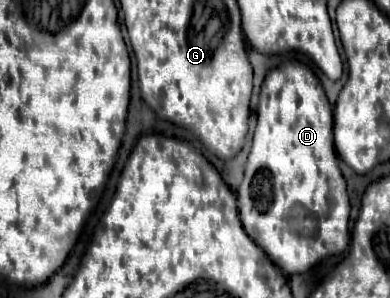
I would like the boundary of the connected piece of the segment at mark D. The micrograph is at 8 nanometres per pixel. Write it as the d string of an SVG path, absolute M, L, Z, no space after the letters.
M296 59L274 67L262 83L258 125L254 131L244 181L238 187L236 195L240 219L246 233L288 275L304 273L324 257L344 253L344 249L348 247L350 199L346 193L346 179L342 179L342 171L338 167L334 151L332 105L314 71Z

